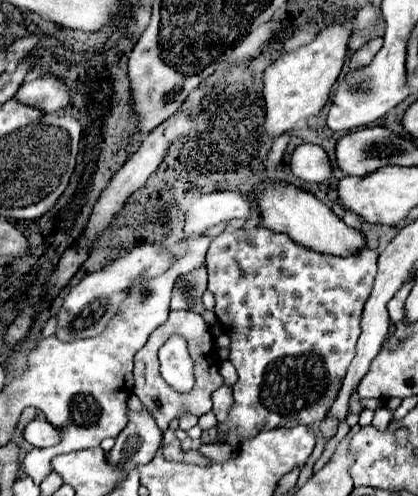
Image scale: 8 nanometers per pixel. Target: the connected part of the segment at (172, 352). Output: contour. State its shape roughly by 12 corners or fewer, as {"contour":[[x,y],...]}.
{"contour":[[171,335],[159,349],[167,385],[193,389],[187,341]]}

